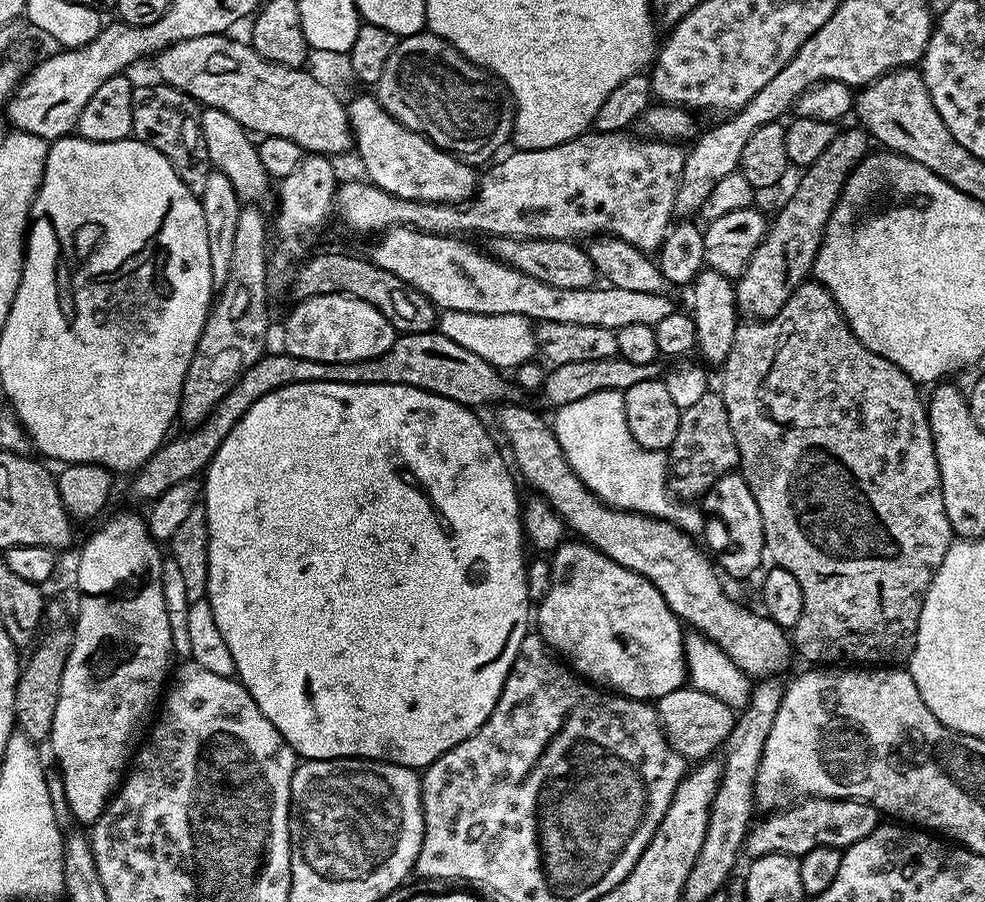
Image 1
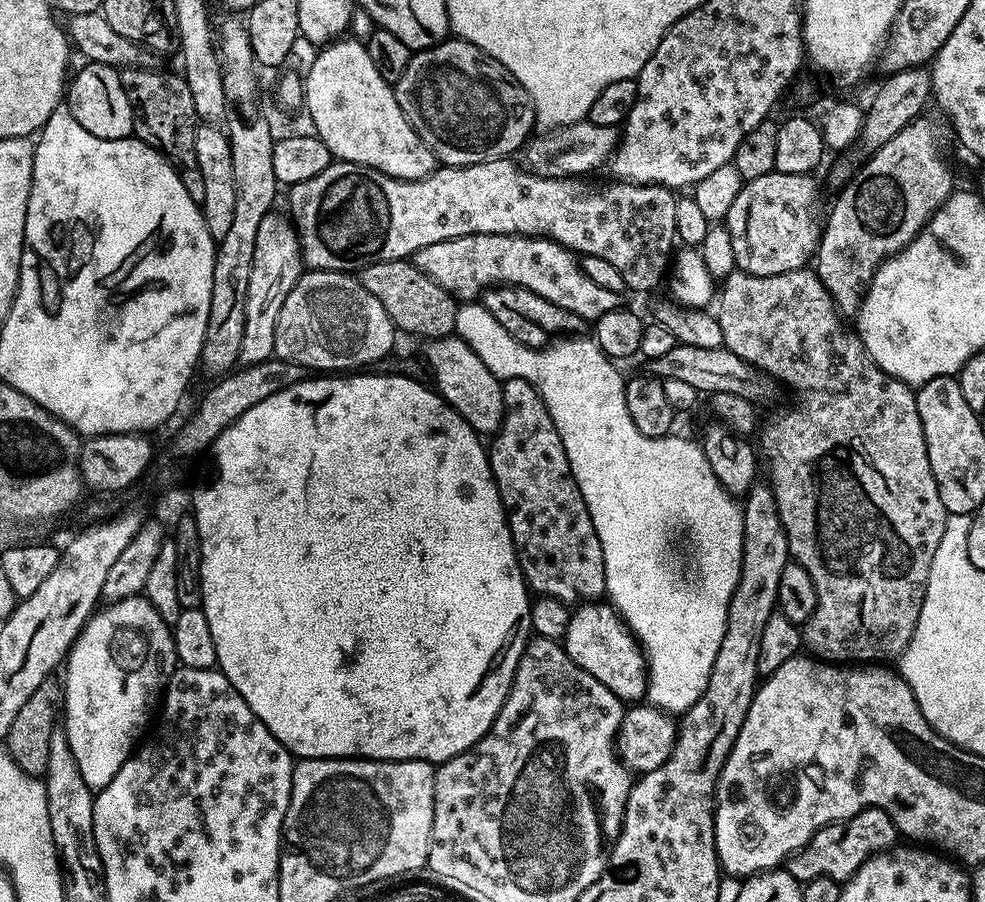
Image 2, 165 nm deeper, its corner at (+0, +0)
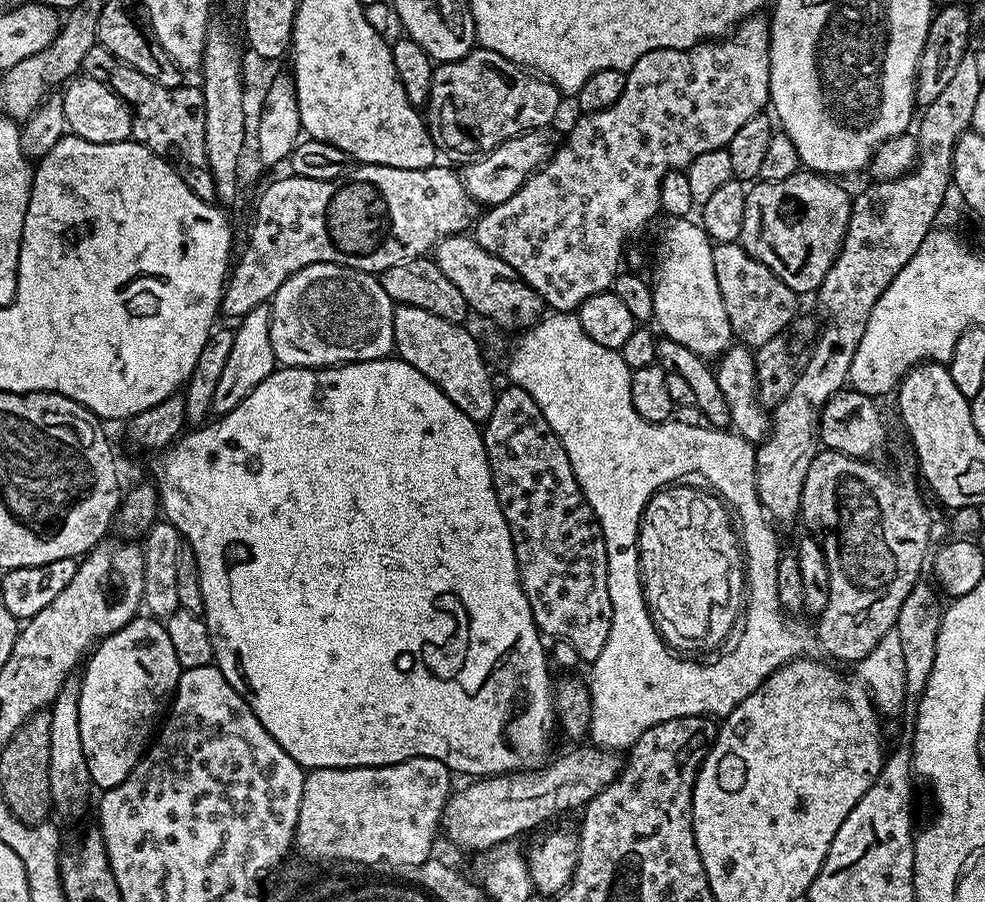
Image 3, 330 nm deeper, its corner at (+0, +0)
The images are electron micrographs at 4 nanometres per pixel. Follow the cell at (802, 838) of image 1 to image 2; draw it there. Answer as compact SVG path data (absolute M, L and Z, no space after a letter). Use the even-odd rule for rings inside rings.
M864 808L858 814L854 814L849 820L842 820L834 824L822 826L814 834L814 838L810 838L810 842L806 842L806 846L801 848L795 856L789 856L786 861L786 870L796 880L807 882L814 878L830 878L831 880L845 881L849 880L853 874L862 866L862 862L866 862L874 854L884 852L886 849L893 847L897 843L898 833L892 819L881 810L881 808Z

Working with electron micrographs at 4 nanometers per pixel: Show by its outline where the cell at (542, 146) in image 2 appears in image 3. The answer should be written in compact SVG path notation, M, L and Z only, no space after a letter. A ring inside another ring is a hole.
M547 127L521 133L500 143L492 152L485 153L479 160L469 161L463 167L464 172L461 171L460 174L468 196L479 205L489 208L501 204L516 194L524 185L526 178L556 152L560 140L552 131L553 129Z

